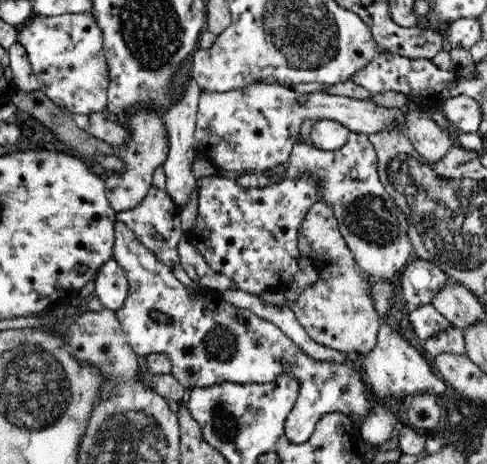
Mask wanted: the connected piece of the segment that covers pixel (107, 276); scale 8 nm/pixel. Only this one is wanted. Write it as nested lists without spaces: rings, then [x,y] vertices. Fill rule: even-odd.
[[[114,258],[101,267],[95,282],[95,295],[104,307],[118,311],[128,297],[129,283],[124,268]]]

